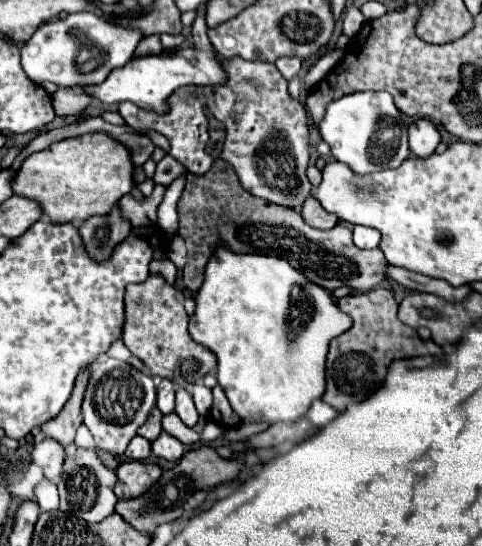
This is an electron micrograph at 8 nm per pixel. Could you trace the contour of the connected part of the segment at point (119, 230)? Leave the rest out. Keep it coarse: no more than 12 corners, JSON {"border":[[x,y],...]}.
{"border":[[116,205],[86,219],[80,235],[90,257],[104,261],[128,237],[130,221]]}

